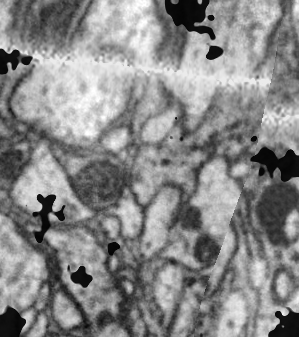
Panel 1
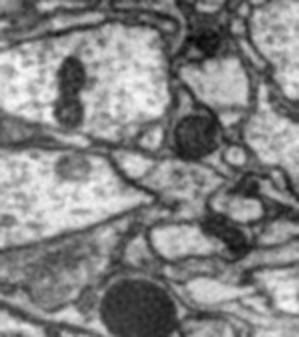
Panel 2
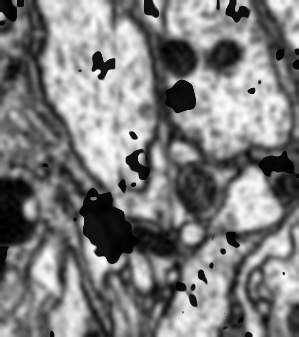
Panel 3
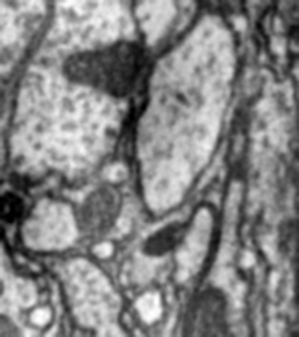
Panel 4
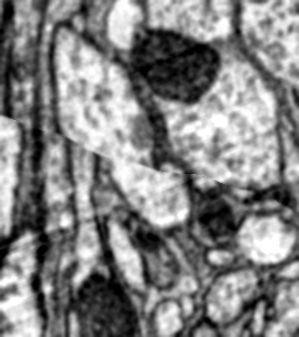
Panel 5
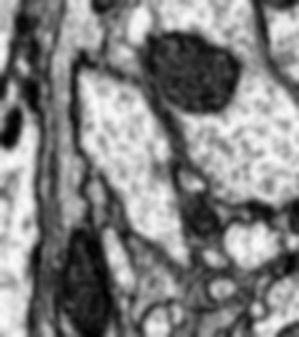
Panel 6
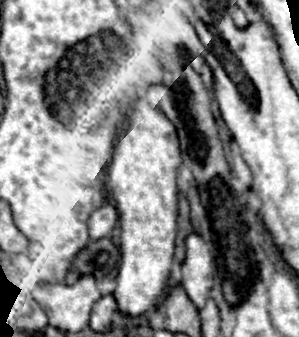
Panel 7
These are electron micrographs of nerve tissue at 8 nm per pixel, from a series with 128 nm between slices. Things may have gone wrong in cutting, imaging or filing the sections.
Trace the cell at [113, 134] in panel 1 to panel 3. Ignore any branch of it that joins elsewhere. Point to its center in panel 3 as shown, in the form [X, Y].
[185, 153]

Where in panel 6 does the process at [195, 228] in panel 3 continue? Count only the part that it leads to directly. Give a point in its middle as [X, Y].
[214, 259]

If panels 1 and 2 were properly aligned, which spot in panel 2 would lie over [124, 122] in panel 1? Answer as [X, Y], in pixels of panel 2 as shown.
[129, 141]

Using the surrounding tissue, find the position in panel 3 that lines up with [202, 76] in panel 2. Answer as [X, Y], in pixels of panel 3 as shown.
[255, 179]

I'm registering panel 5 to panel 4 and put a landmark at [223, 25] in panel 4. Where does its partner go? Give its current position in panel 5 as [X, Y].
[59, 22]

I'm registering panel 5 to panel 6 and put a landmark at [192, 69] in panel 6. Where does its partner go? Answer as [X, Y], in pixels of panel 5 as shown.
[176, 66]

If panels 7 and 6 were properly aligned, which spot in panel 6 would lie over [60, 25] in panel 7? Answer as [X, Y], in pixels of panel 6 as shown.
[199, 16]

